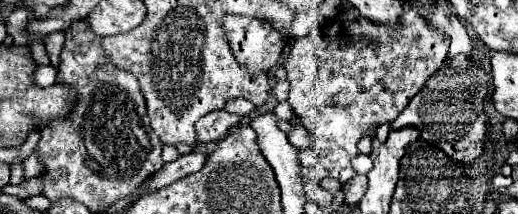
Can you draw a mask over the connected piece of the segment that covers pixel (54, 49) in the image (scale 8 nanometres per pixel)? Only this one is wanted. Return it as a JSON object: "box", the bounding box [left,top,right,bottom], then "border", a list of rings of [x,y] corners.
{"box":[45,32,65,68],"border":[[[53,32],[45,38],[45,48],[47,48],[47,54],[51,58],[53,68],[59,66],[59,54],[61,54],[63,42],[65,42],[65,32]]]}

